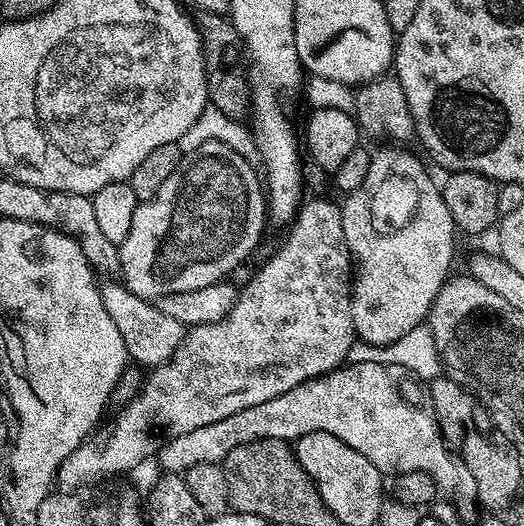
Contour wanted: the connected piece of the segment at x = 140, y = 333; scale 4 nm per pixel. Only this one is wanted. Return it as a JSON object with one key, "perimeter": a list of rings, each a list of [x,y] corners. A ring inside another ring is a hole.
{"perimeter":[[[110,280],[107,286],[101,287],[104,308],[108,308],[108,316],[112,316],[116,329],[120,336],[124,336],[126,353],[131,359],[134,358],[139,367],[153,368],[161,366],[167,362],[178,350],[178,345],[182,343],[184,328],[172,316],[164,316],[160,308],[153,301],[136,296],[123,286],[121,281]]]}

